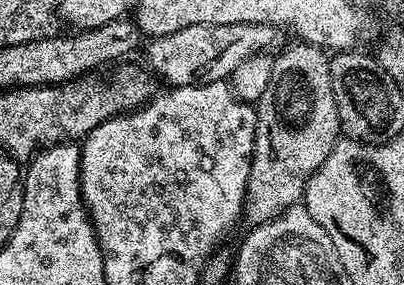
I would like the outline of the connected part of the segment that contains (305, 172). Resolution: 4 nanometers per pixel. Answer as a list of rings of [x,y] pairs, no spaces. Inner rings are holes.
[[[295,43],[281,57],[274,60],[274,71],[266,91],[262,91],[260,100],[255,102],[256,138],[250,163],[248,190],[244,196],[243,216],[248,217],[249,226],[260,225],[264,221],[273,221],[285,213],[291,205],[297,204],[304,196],[306,183],[326,163],[326,155],[336,146],[341,136],[340,116],[334,103],[334,87],[330,79],[330,57],[317,45]]]

